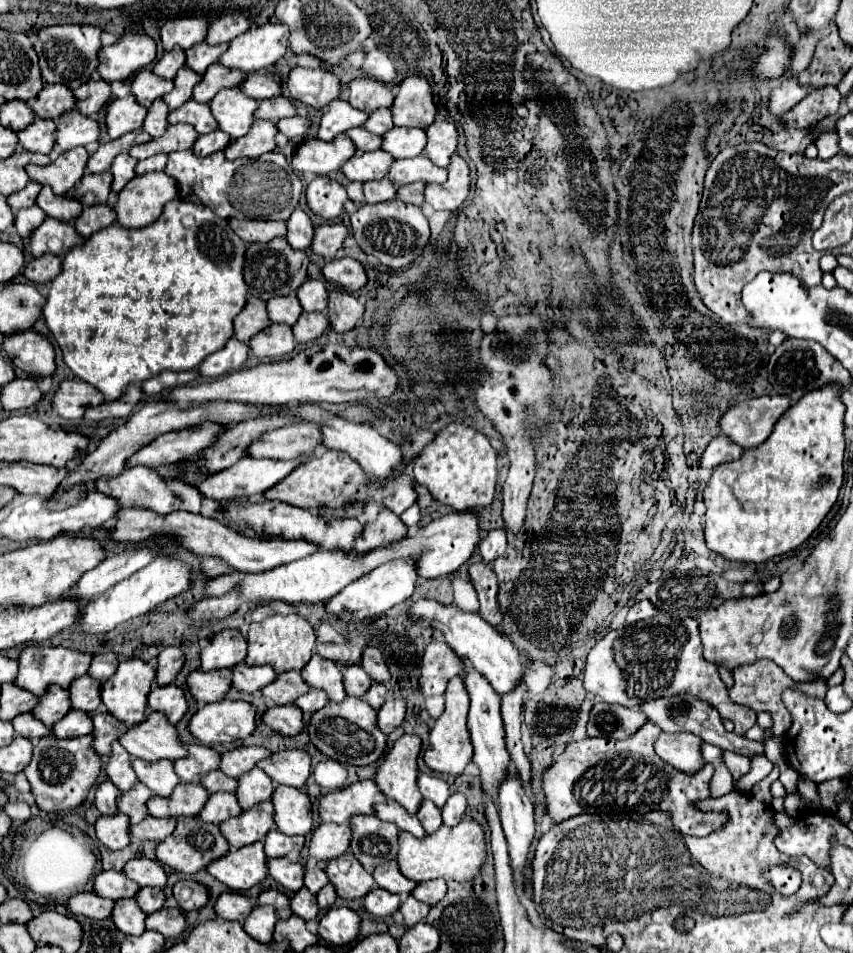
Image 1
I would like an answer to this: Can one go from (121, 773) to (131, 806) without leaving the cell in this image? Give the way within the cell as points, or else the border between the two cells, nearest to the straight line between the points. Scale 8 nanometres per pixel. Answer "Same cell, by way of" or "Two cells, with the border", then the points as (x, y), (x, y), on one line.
Two cells, with the border (121, 792), (131, 790), (132, 786), (136, 785), (139, 781)

